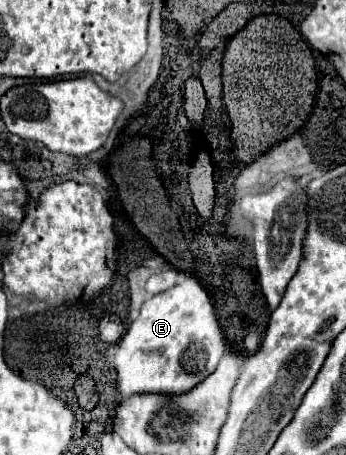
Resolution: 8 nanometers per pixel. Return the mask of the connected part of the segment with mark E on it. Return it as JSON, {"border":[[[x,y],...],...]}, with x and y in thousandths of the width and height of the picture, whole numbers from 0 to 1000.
{"border":[[[538,611],[474,646],[422,659],[405,695],[347,743],[329,787],[347,879],[376,866],[543,862],[624,809],[647,769],[647,738],[636,734],[607,651],[561,611]]]}

